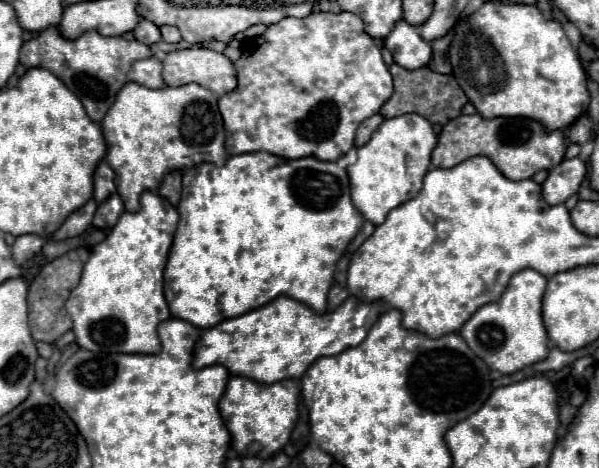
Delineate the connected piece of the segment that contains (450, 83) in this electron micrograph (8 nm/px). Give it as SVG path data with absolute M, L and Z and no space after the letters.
M398 63L390 65L390 73L394 77L394 95L380 109L380 115L384 119L392 119L406 113L418 113L426 117L432 125L446 125L450 119L462 115L462 109L468 103L464 89L458 85L458 81L452 75L442 75L428 67L408 71Z

